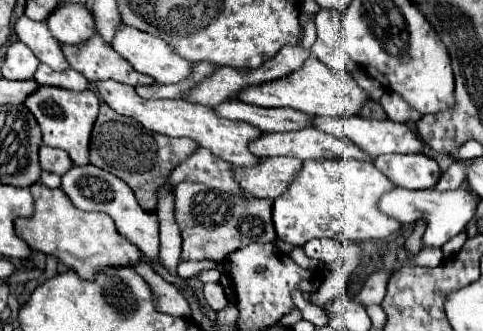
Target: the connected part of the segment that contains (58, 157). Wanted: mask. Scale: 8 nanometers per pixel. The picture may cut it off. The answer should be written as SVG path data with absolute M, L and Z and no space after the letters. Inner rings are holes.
M42 146L40 148L40 166L46 172L62 176L62 174L66 174L72 168L72 160L68 158L68 154L64 150Z

